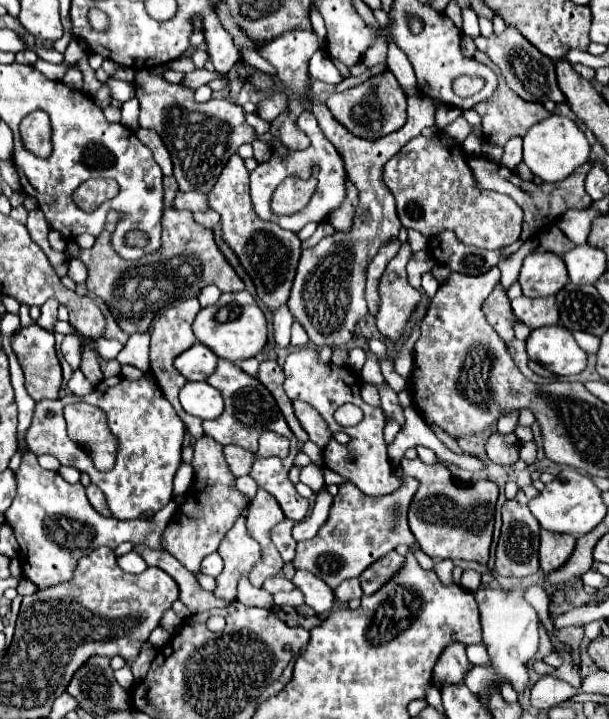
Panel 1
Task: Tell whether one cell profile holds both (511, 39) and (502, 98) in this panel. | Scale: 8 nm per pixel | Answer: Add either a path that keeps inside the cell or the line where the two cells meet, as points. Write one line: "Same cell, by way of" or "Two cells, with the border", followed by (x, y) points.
Two cells, with the border (478, 50), (485, 52), (489, 56), (489, 59), (500, 70), (501, 75), (503, 75), (512, 92), (515, 92), (521, 99), (543, 105)

